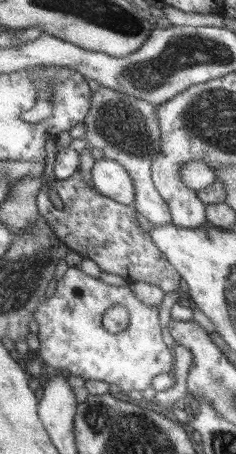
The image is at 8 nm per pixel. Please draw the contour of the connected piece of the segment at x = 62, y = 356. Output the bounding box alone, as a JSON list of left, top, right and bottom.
[35,267,174,392]

